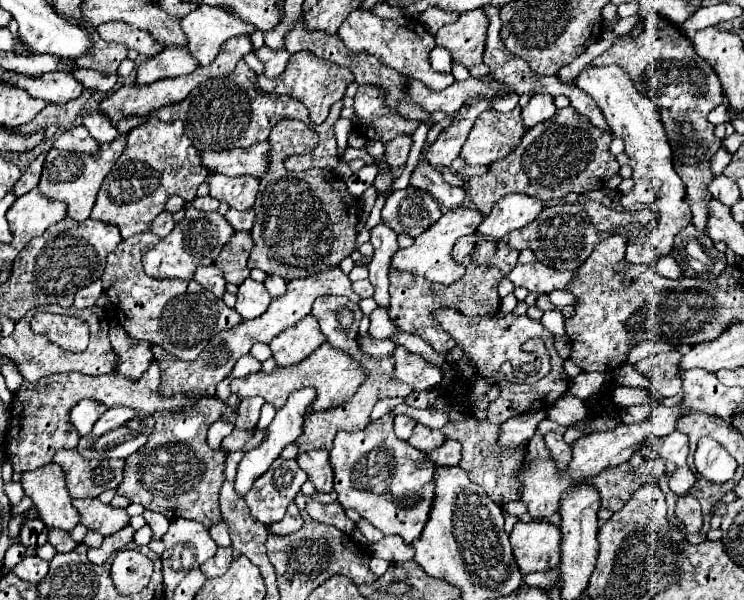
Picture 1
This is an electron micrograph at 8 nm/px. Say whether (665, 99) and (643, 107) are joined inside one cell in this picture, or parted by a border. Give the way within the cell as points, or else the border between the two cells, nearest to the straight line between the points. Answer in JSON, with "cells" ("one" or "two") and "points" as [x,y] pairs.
{"cells":"two","points":[[609,65],[614,64],[624,69],[632,80],[634,87],[642,95],[649,97],[656,103],[661,112],[661,118],[666,131]]}

